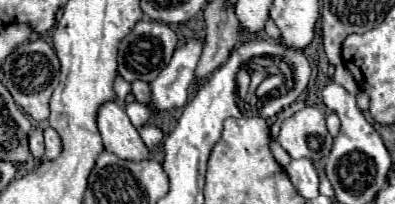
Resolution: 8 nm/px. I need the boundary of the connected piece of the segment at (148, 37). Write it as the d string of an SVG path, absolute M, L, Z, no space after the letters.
M142 18L132 32L120 42L118 48L118 74L126 80L126 82L134 82L134 80L146 80L152 82L162 68L166 68L166 64L172 58L172 52L178 44L178 36L176 32L162 22L150 20L146 22L146 18Z

